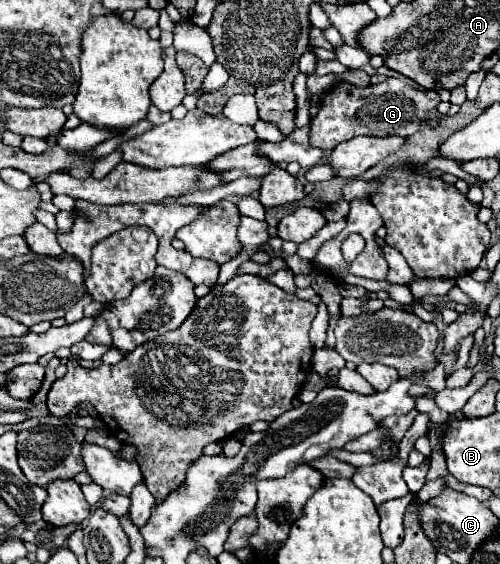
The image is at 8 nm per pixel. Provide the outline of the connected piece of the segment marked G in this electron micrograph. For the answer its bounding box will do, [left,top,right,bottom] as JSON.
[309,78,439,150]

